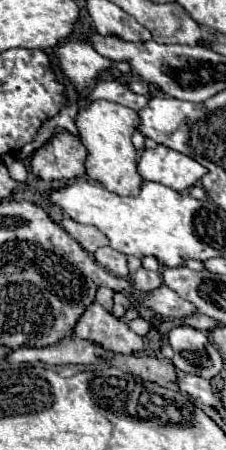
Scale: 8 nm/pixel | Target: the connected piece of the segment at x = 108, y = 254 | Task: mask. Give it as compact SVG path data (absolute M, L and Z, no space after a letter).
M99 247L95 251L95 261L105 267L109 273L117 275L117 277L127 277L129 269L127 269L127 257L111 247Z

